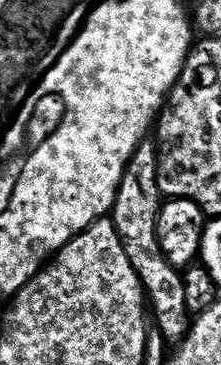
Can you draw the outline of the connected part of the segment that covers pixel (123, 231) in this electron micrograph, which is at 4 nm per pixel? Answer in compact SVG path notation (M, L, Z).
M142 145L134 152L123 173L121 184L117 186L111 218L123 241L123 253L127 253L127 261L131 261L131 269L135 269L145 289L152 322L153 319L157 322L167 342L177 345L190 329L191 316L187 309L182 272L167 261L157 240L157 214L161 211L162 202L163 196L157 184L157 152L152 146Z

